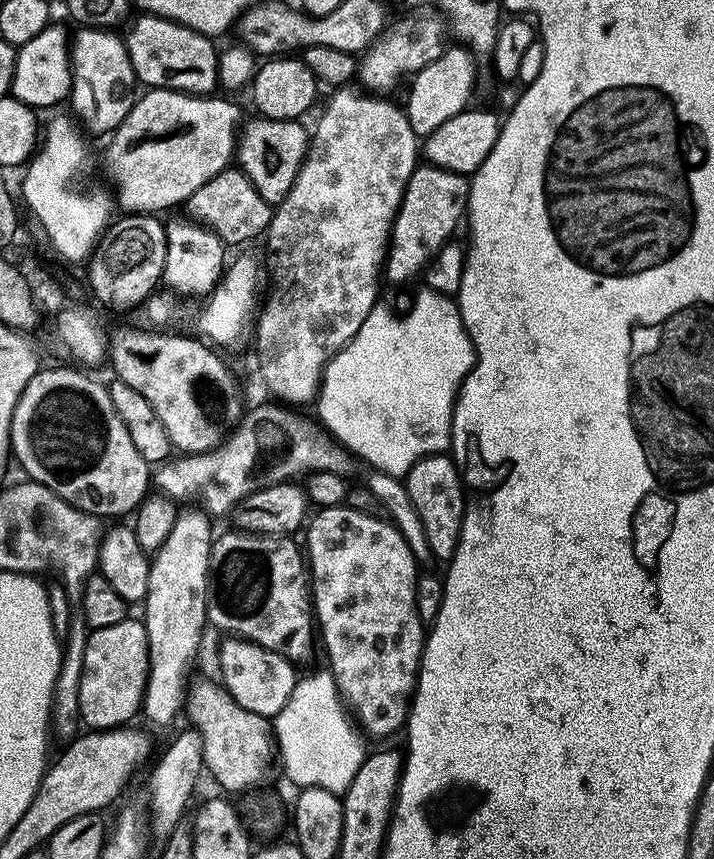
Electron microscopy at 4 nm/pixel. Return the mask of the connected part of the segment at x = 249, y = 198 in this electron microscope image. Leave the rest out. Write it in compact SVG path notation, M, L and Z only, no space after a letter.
M239 170L223 172L218 178L206 182L198 194L189 198L186 211L195 223L207 228L226 246L248 244L259 236L261 239L272 225L274 215L273 205L268 204L262 194L258 194L254 182L250 182L247 174Z

